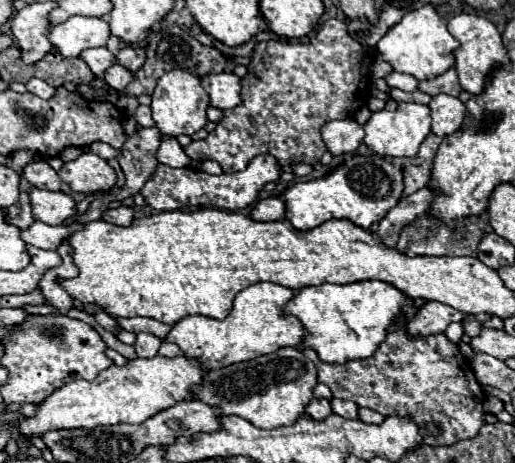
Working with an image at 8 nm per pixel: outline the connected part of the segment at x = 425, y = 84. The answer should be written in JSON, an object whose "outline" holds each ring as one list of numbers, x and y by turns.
{"outline":[[448,69,446,73,430,79,430,81,422,81,418,85,420,91,424,93,430,93,430,95,438,95,438,93,446,93,446,95,452,95,452,97,458,97,462,93,462,87,458,83,458,75,456,75,456,69]]}

